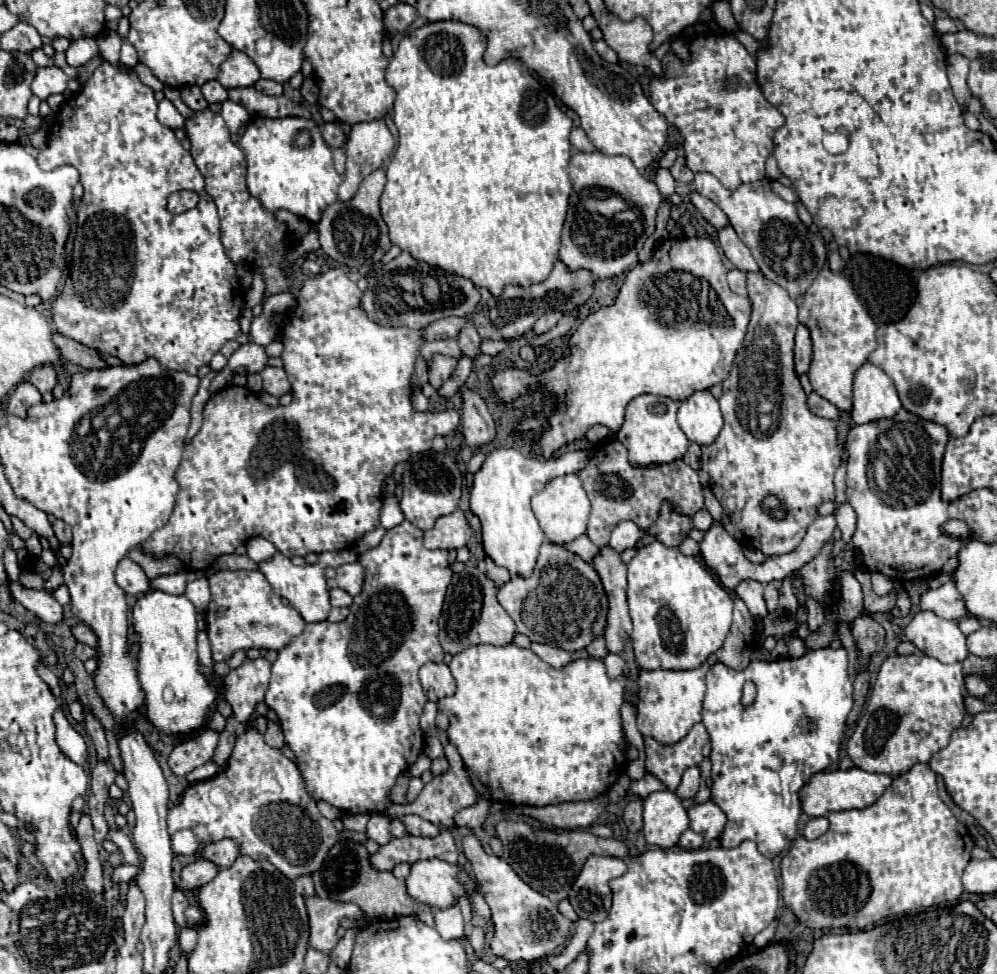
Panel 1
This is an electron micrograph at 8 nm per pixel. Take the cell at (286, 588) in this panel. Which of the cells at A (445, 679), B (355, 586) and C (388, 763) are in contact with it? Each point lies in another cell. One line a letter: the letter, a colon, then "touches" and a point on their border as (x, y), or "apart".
A: apart
B: touches (345, 563)
C: touches (316, 621)

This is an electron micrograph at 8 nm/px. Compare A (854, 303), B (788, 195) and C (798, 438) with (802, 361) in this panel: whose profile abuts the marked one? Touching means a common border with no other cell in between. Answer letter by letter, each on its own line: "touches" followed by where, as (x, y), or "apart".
A: touches (811, 342)
B: apart
C: touches (793, 351)

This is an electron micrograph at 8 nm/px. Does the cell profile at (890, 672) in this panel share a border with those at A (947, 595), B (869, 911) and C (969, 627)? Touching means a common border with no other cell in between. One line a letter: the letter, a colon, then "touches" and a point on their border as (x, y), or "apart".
A: apart
B: touches (911, 767)
C: apart

